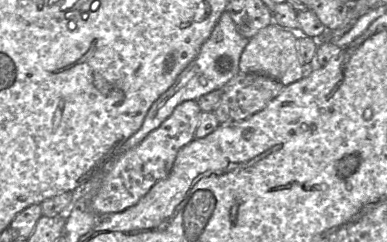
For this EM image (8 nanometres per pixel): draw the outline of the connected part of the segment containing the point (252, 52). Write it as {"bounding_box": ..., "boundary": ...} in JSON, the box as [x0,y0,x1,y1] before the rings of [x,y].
{"bounding_box":[239,22,306,86],"boundary":[[[273,22],[261,29],[243,50],[239,73],[264,74],[279,81],[283,86],[299,81],[306,74],[306,66],[302,63],[298,52],[298,34],[297,31],[290,31]]]}

